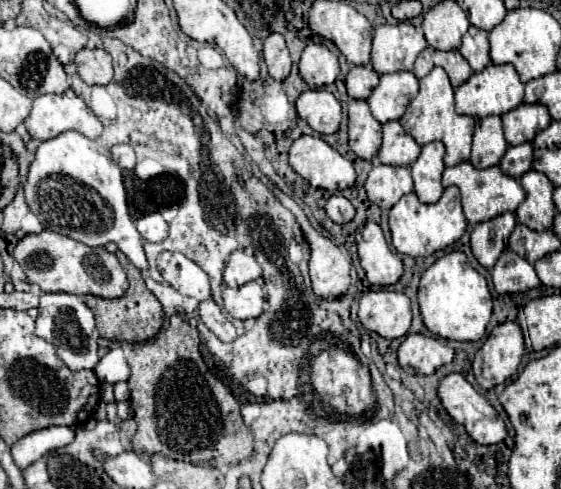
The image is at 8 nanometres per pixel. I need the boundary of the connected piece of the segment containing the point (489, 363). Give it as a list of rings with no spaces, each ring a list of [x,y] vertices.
[[[518,322],[498,324],[476,352],[472,370],[482,388],[494,388],[512,378],[524,356],[524,336]]]

